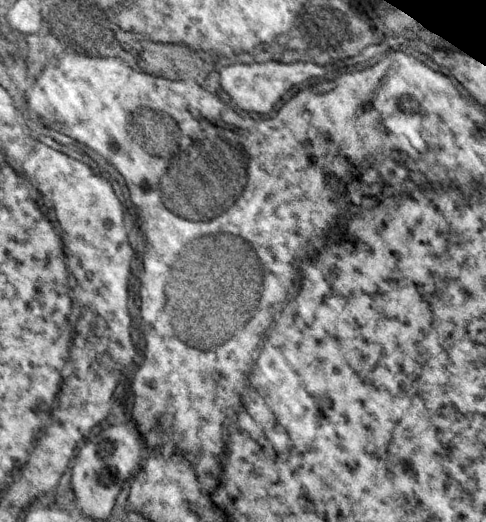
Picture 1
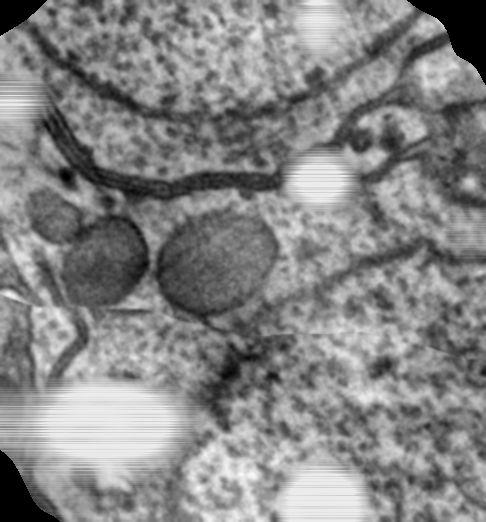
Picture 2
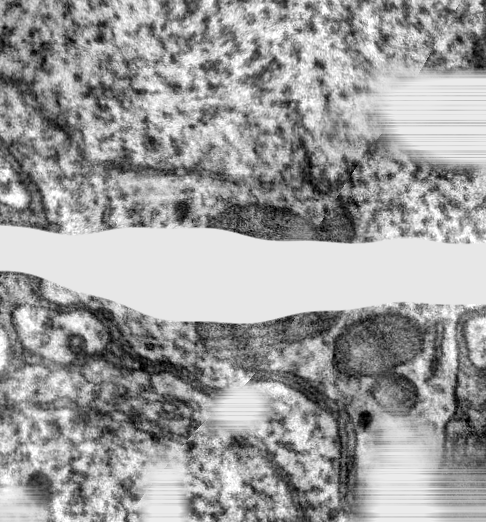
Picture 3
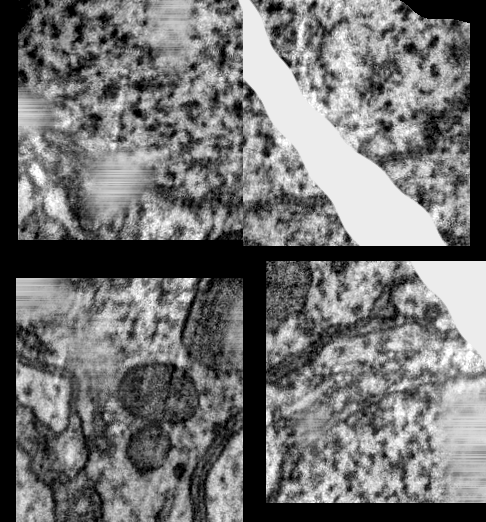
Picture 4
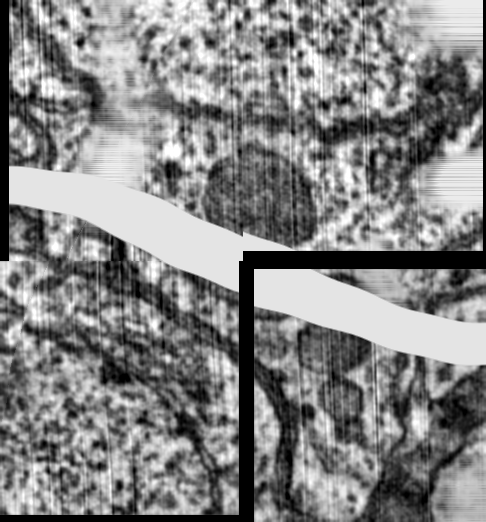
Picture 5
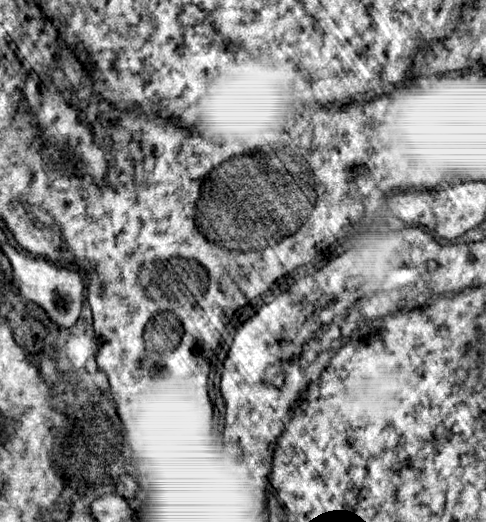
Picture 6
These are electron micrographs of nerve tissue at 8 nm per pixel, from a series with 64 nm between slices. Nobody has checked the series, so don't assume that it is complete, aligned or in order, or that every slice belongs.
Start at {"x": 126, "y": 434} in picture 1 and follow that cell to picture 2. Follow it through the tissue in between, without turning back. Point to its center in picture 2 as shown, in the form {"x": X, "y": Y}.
{"x": 380, "y": 133}

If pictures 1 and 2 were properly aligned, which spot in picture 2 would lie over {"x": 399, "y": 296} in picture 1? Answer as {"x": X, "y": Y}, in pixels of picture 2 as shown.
{"x": 275, "y": 452}

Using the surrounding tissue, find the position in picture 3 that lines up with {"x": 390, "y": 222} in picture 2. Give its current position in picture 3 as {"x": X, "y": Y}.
{"x": 99, "y": 200}

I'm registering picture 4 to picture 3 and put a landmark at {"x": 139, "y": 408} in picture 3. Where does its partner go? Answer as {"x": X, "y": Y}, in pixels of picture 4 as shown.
{"x": 376, "y": 376}

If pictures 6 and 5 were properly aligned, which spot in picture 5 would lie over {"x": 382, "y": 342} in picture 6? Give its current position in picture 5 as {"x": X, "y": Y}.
{"x": 106, "y": 379}

